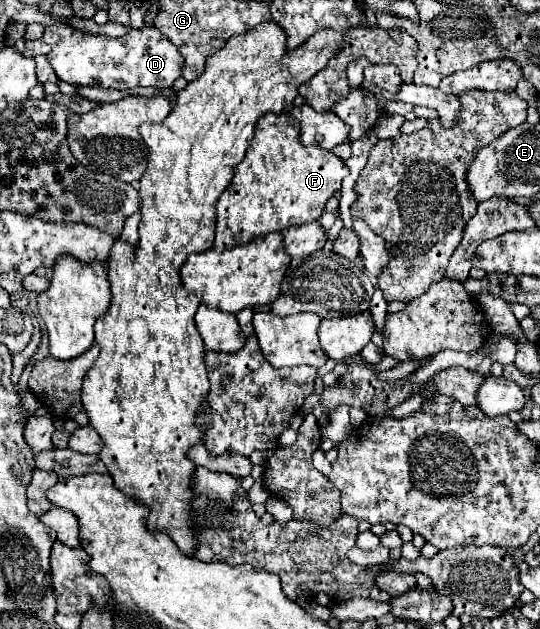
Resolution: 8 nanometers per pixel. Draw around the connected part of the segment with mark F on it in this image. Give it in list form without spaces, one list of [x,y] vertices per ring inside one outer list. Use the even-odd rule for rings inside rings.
[[[268,112],[258,120],[246,156],[234,168],[232,184],[216,202],[216,252],[248,244],[262,234],[282,232],[288,226],[314,222],[322,216],[326,202],[340,188],[348,168],[330,150],[302,146],[298,134],[298,122],[288,112]]]

